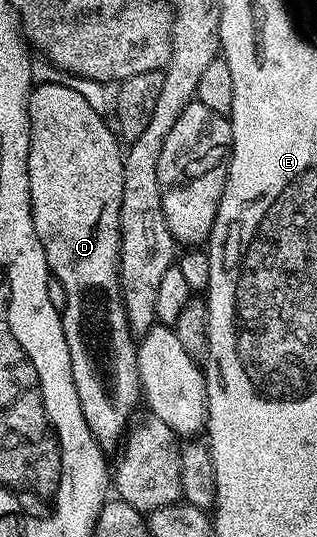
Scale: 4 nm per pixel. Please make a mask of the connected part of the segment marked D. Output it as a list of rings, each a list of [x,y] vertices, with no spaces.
[[[58,81],[35,84],[26,96],[26,110],[30,120],[28,187],[32,219],[36,235],[44,247],[46,266],[67,295],[66,306],[60,312],[68,355],[72,359],[72,379],[80,399],[80,411],[84,411],[84,423],[88,423],[88,431],[92,431],[102,452],[110,455],[127,436],[126,424],[144,397],[138,374],[138,346],[130,328],[130,318],[126,316],[126,301],[122,297],[122,278],[118,268],[124,149],[115,130],[111,126],[110,130],[105,119],[98,114],[97,107],[80,90],[70,85],[61,85]]]

